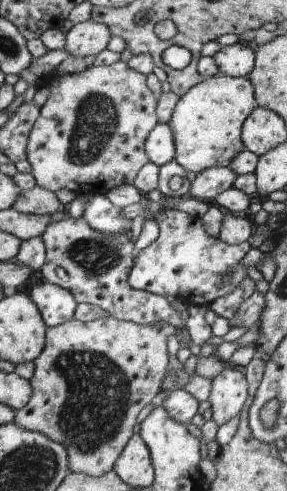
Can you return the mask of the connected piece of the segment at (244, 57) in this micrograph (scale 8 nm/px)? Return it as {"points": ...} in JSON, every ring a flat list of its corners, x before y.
{"points":[[246,42,223,47,215,53,214,59,221,74,235,78,248,78,255,64,255,48]]}

